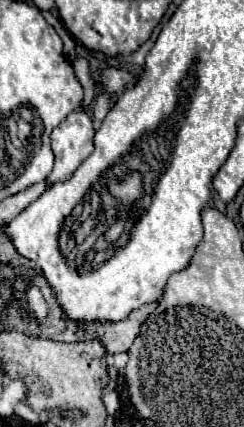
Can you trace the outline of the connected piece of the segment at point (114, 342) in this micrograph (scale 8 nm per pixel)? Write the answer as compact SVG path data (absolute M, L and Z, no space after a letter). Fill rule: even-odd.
M157 303L143 305L141 309L133 311L125 321L119 321L119 323L79 323L77 333L89 333L95 339L101 339L109 355L123 353L123 351L129 351L141 325L149 317L149 313L153 313L155 307Z

